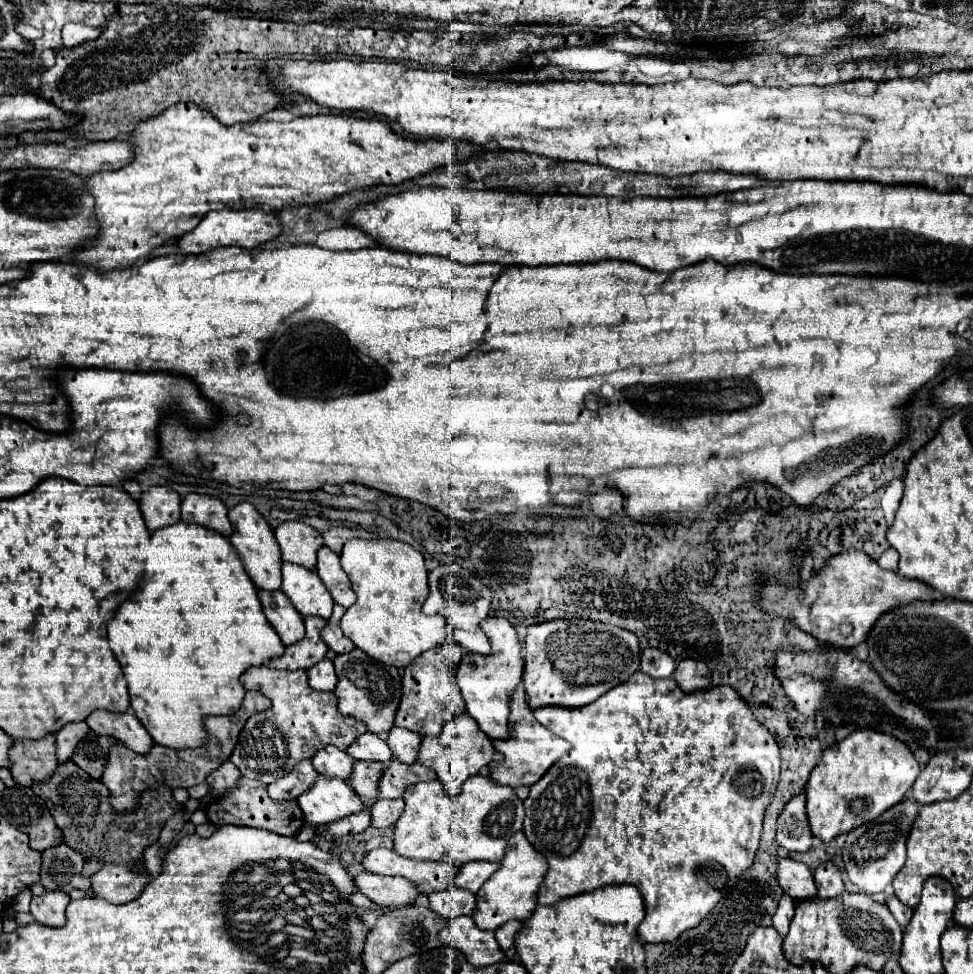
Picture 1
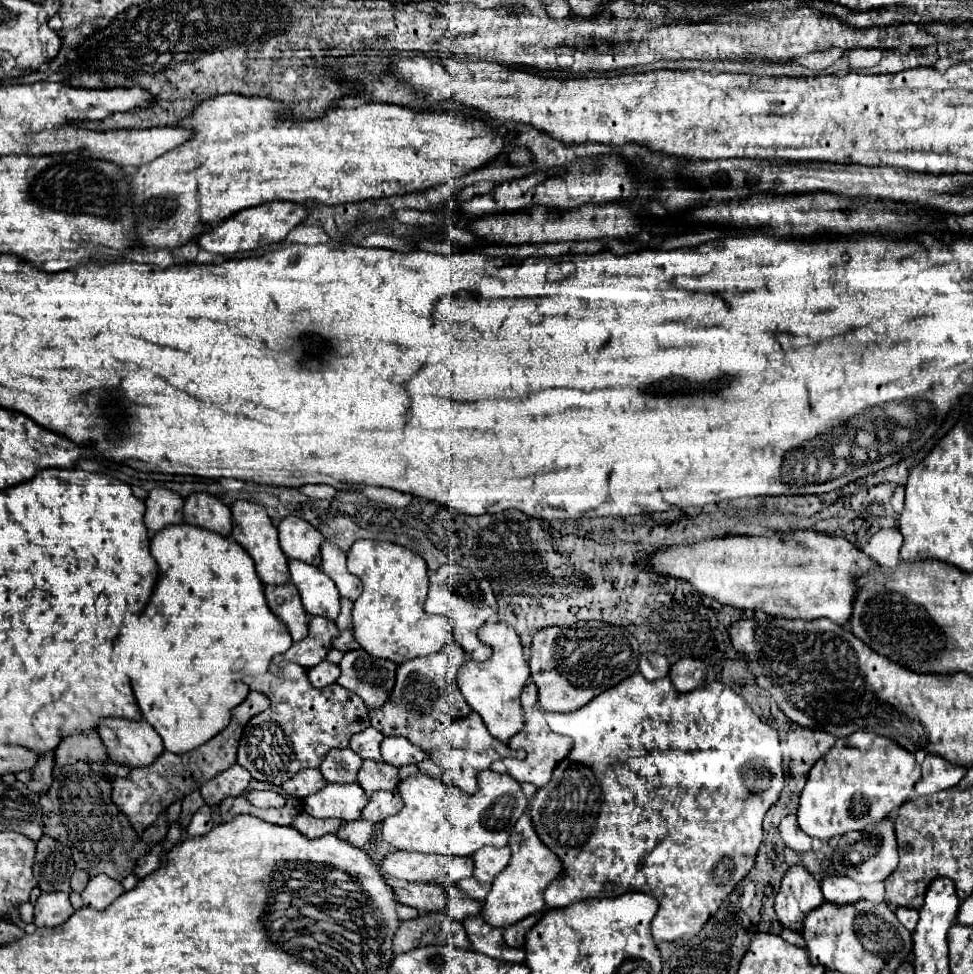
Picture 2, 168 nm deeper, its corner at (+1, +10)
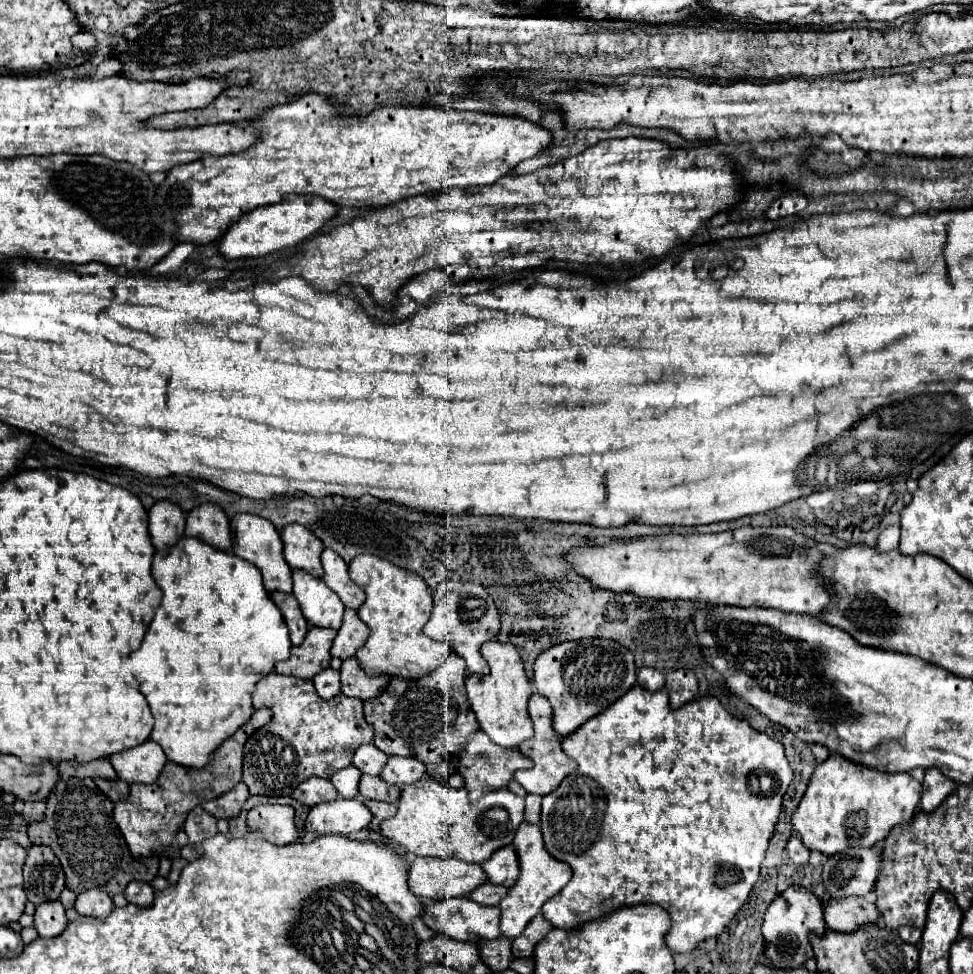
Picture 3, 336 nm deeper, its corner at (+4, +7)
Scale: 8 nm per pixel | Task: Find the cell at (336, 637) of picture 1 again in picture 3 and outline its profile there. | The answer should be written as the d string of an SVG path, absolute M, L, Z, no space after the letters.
M346 608L342 626L340 626L334 646L332 646L332 656L340 658L340 660L354 656L356 650L366 642L366 638L368 638L368 628L358 618L358 612Z

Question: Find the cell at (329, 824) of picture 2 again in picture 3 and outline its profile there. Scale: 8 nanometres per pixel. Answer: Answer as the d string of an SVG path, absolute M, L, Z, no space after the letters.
M258 804L248 810L248 828L250 832L262 830L266 840L282 846L298 842L306 834L304 828L296 828L290 806L280 804Z

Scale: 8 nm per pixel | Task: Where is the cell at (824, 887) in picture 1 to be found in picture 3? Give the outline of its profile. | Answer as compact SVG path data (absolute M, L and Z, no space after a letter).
M840 898L832 900L824 908L824 920L830 930L852 932L868 922L878 922L876 904L866 898Z

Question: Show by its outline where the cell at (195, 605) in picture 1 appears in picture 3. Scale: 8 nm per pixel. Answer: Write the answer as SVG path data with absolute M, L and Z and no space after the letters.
M184 538L174 548L154 554L152 574L162 588L162 602L146 634L142 636L134 630L130 638L132 652L122 662L122 672L150 704L156 720L150 740L162 746L170 762L200 768L228 736L250 720L254 712L250 692L264 674L274 670L278 660L290 656L290 636L280 610L262 586L258 568L232 552L220 552L202 540Z

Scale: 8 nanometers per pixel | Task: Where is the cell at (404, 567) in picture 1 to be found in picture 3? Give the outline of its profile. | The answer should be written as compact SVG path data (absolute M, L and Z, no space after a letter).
M368 554L356 556L356 560L352 560L350 578L366 592L366 600L358 610L360 620L370 628L370 636L366 644L356 652L356 658L360 660L362 668L366 668L368 674L384 672L388 676L402 676L406 680L422 678L426 672L432 672L440 664L440 660L446 656L448 646L444 642L436 642L428 638L426 634L422 634L422 626L428 622L430 612L432 612L432 594L430 594L428 584L416 572L394 566L384 558L368 556Z

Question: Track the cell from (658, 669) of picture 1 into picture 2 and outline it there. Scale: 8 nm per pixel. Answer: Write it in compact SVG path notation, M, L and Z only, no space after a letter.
M649 653L649 655L641 657L641 661L639 661L639 673L647 681L655 681L655 679L661 679L661 677L669 675L669 663L667 663L667 659L663 655Z

